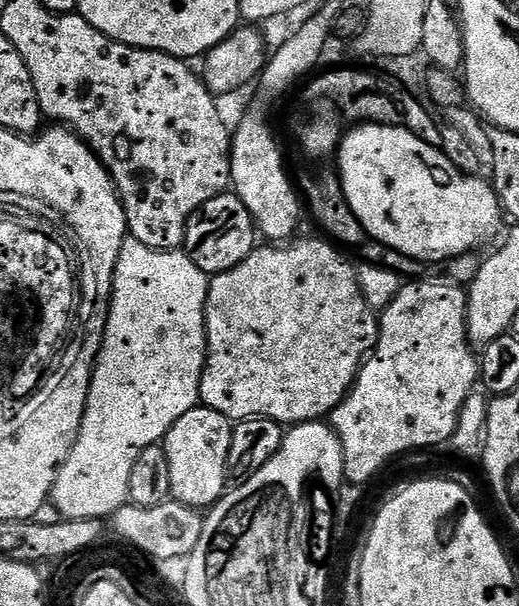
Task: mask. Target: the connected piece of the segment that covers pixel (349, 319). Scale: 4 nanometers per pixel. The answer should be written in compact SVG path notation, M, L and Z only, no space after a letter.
M328 239L297 240L282 243L280 246L267 246L271 248L254 247L253 252L239 266L221 272L212 277L209 282L209 293L205 299L205 369L201 375L200 403L206 408L223 414L229 420L240 422L242 420L273 420L282 426L295 424L312 424L328 417L338 406L345 401L345 395L357 379L357 372L361 369L367 354L377 347L377 329L379 316L369 303L363 298L361 287L357 281L357 268L349 265L340 247L334 246Z

